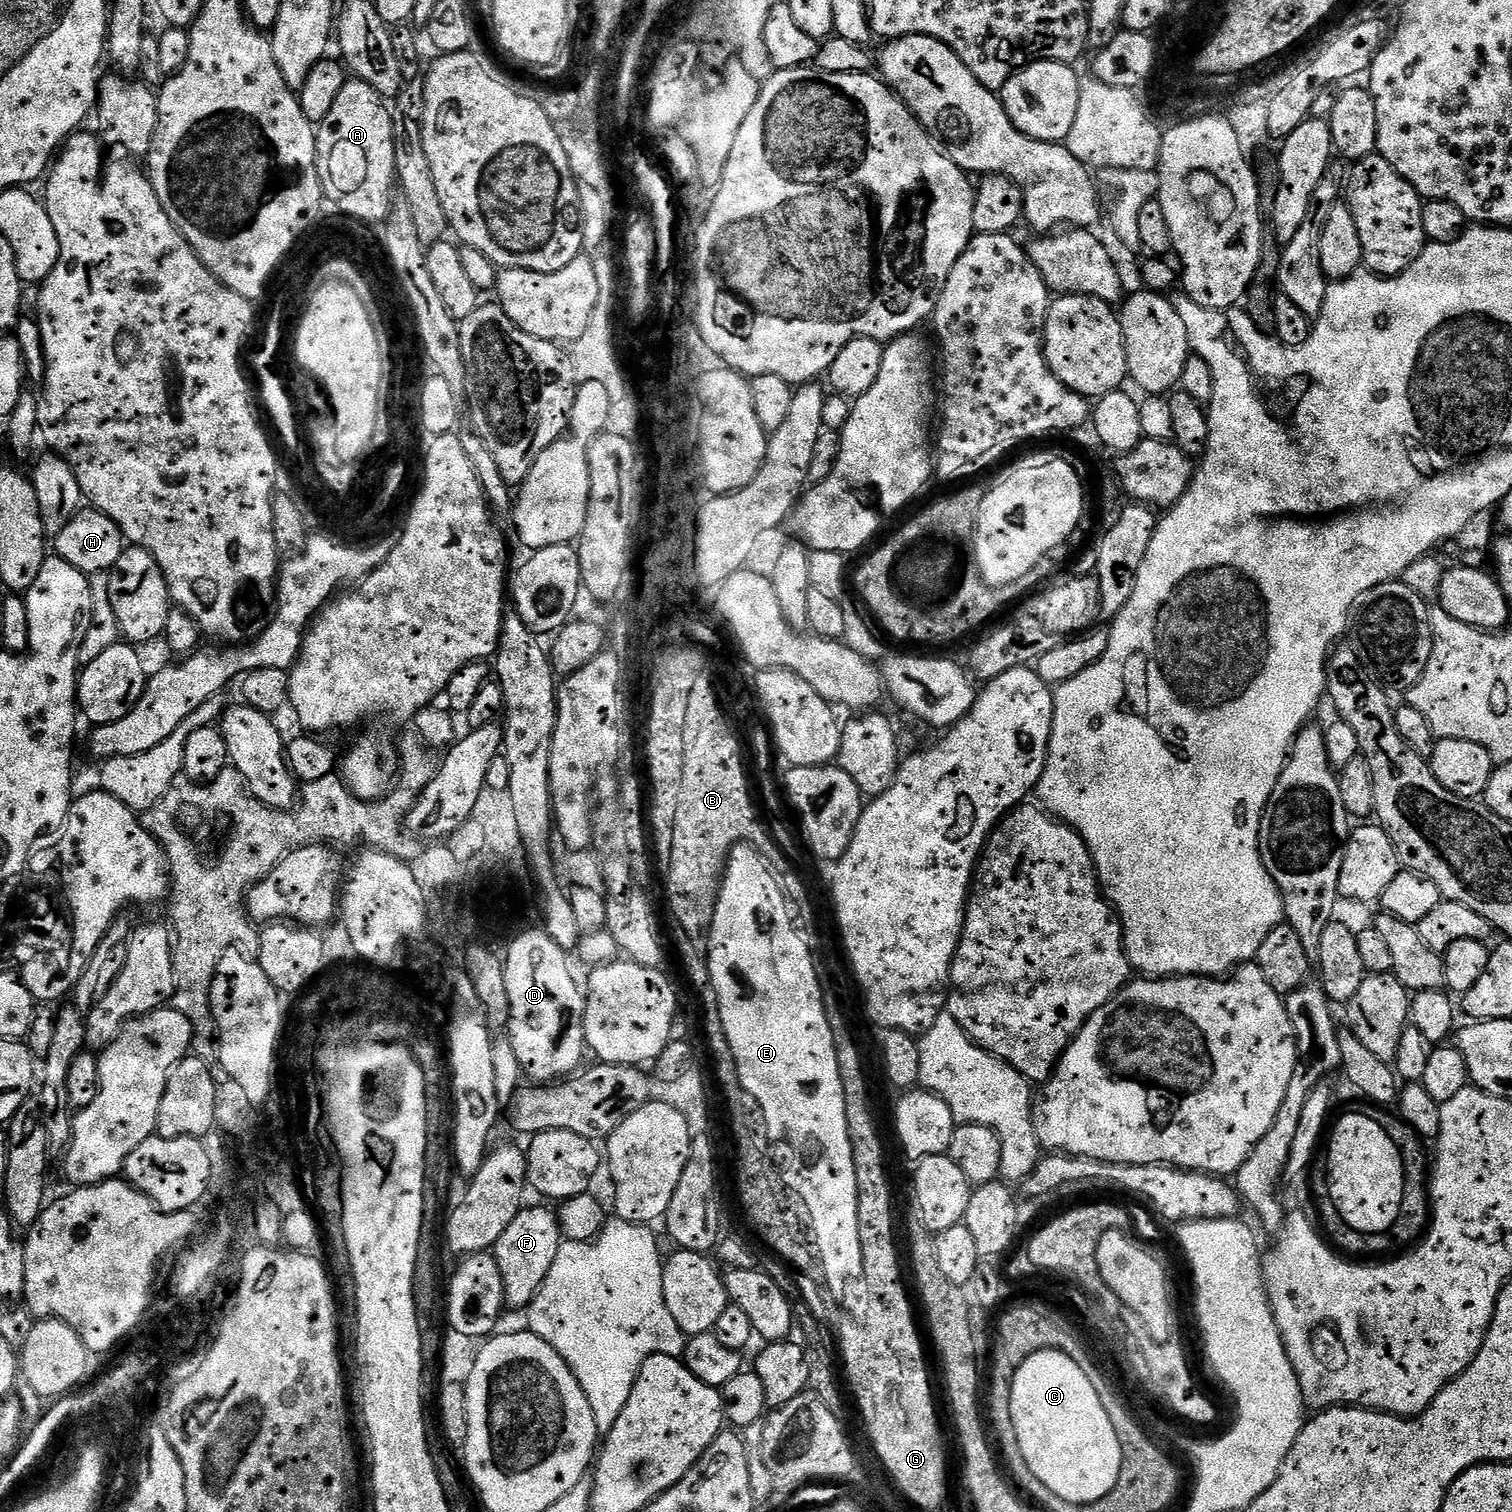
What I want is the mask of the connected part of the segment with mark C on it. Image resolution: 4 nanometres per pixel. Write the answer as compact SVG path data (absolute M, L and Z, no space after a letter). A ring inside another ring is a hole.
M1048 1348L1022 1362L1012 1383L1012 1421L1026 1466L1030 1466L1030 1470L1034 1470L1034 1478L1038 1478L1042 1486L1050 1486L1058 1498L1071 1504L1089 1504L1106 1498L1106 1494L1114 1490L1122 1470L1122 1446L1118 1442L1114 1422L1110 1422L1110 1414L1106 1414L1106 1406L1098 1390L1094 1390L1092 1377L1078 1366L1078 1362L1074 1362L1072 1356Z

